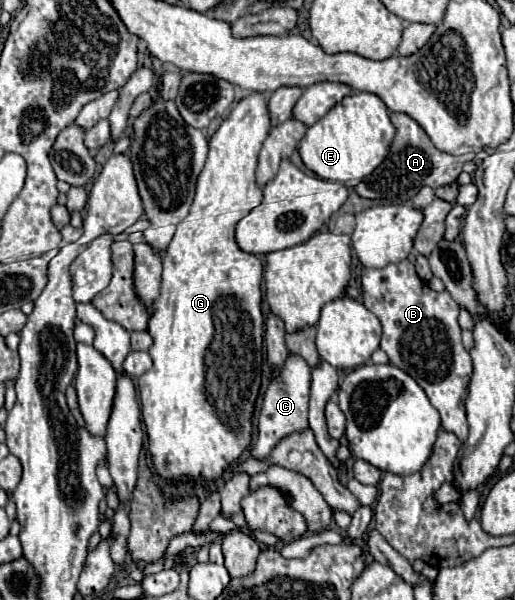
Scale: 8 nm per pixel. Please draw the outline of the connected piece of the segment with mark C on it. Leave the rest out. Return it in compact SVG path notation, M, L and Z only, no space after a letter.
M289 353L281 369L271 369L269 387L263 395L263 405L257 423L257 439L251 447L253 459L267 459L273 447L291 433L307 429L307 403L309 403L309 385L311 385L311 367L299 355Z

